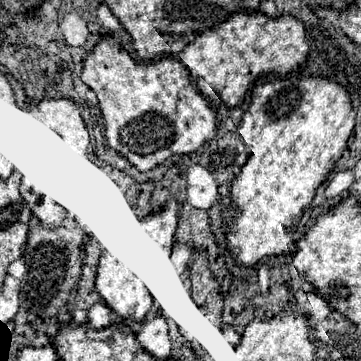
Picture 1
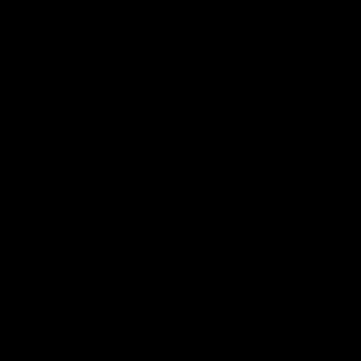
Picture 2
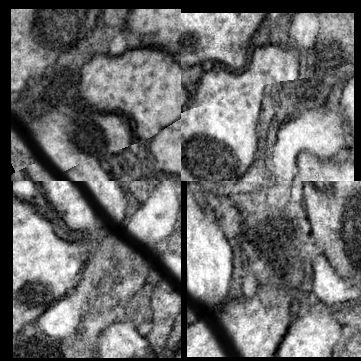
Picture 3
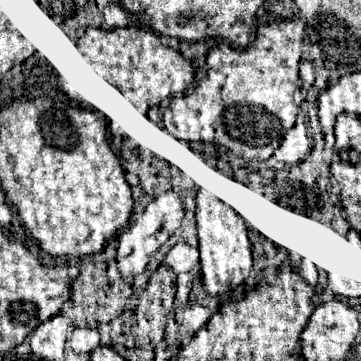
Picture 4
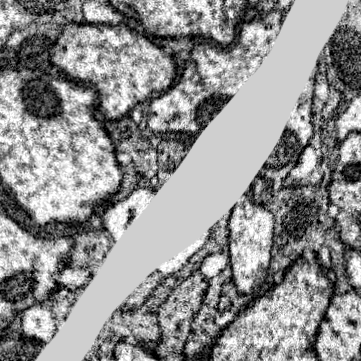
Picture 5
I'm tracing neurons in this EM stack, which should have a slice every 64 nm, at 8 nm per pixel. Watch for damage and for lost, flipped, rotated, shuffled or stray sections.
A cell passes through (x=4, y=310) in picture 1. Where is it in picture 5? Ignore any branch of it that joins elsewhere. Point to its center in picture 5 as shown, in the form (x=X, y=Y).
(x=360, y=271)

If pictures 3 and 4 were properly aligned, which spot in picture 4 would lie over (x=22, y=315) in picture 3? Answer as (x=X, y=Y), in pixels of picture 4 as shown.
(x=8, y=333)

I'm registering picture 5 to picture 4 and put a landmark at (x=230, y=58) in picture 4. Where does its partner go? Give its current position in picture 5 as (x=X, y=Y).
(x=209, y=57)

